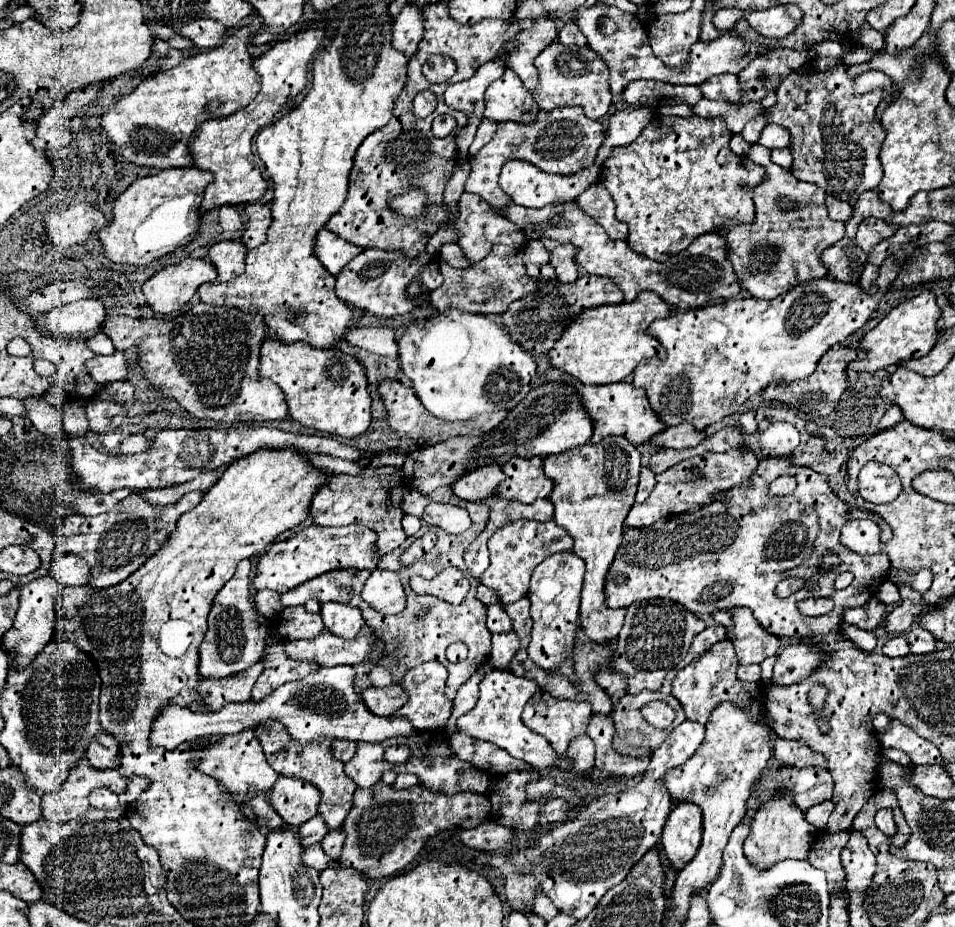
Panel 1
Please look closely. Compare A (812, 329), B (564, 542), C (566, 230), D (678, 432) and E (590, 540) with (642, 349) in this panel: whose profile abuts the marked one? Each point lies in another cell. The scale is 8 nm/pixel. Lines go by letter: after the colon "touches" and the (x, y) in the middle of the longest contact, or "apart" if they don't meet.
A: touches (657, 339)
B: apart
C: touches (652, 292)
D: apart
E: apart

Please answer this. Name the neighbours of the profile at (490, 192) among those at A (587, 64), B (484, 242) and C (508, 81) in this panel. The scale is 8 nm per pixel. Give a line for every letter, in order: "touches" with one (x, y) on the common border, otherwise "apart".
A: touches (572, 105)
B: touches (480, 196)
C: touches (519, 122)

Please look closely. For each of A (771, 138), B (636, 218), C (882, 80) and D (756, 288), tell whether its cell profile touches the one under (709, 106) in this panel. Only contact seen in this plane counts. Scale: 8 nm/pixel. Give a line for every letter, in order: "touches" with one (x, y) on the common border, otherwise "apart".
A: touches (784, 128)
B: touches (715, 117)
C: touches (865, 92)
D: touches (807, 182)

